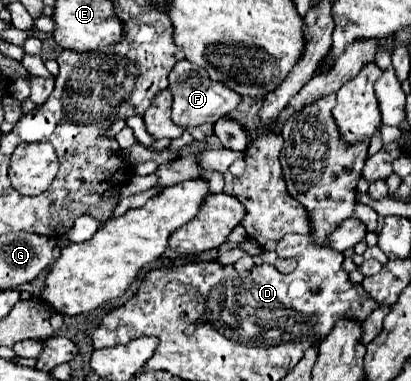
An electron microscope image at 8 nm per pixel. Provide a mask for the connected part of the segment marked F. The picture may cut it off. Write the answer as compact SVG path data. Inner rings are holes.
M180 60L172 68L168 80L170 80L170 86L168 88L170 88L172 96L174 96L172 120L178 126L182 126L182 128L186 128L186 126L200 126L204 122L214 124L218 118L228 116L238 106L238 102L240 102L240 96L234 94L226 84L222 84L218 80L212 80L206 74L206 70L202 70L200 66L194 66L188 60Z

